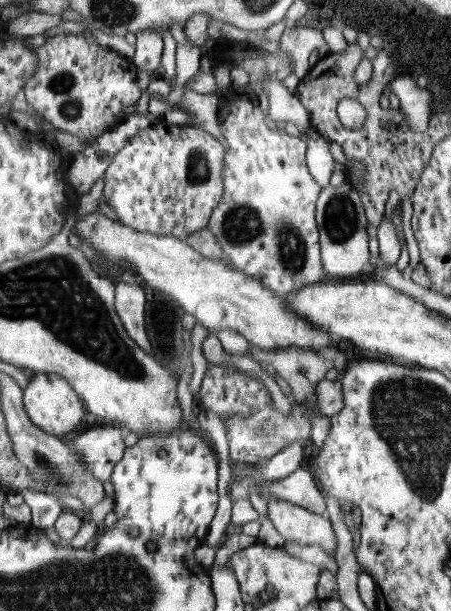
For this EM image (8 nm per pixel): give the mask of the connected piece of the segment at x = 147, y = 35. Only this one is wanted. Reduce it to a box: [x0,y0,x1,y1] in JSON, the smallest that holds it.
[133,30,163,76]

